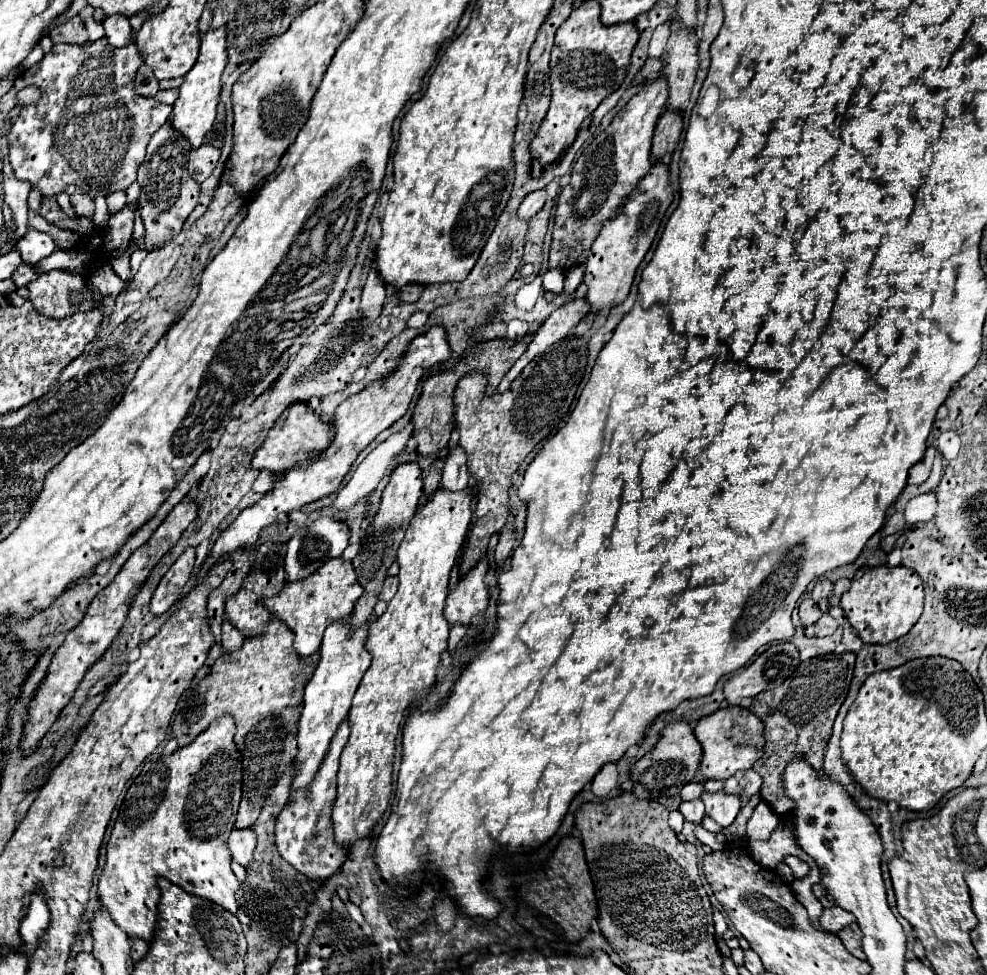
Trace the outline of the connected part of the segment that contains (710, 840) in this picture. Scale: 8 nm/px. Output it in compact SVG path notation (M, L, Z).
M702 826L696 828L695 836L702 844L709 846L713 851L723 850L727 845L722 833L709 832Z

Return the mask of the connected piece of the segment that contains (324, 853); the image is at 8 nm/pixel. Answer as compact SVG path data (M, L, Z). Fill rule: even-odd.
M344 721L340 725L340 731L336 731L336 739L332 739L332 747L330 747L328 755L324 757L324 763L322 763L320 771L316 773L312 787L308 787L306 791L292 793L286 807L282 809L282 813L276 819L278 853L300 873L304 873L316 881L324 881L324 879L332 877L340 869L340 865L348 859L348 851L334 843L334 831L332 831L332 819L330 819L332 803L336 799L338 761L340 761L340 753L344 749L344 745L348 741L348 735L350 735L348 721Z

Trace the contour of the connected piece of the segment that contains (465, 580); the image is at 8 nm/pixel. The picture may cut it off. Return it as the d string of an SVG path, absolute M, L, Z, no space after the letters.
M482 559L474 569L470 569L446 597L444 617L450 625L470 625L476 613L484 613L488 607L488 587L484 583L488 571L488 561Z

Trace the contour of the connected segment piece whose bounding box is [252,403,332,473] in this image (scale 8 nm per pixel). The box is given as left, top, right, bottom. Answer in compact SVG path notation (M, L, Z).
M294 403L274 423L266 441L256 451L252 459L252 469L256 471L266 469L272 473L280 473L288 467L294 467L298 461L306 459L310 453L320 453L322 449L326 449L330 439L332 439L332 427L328 425L328 421L324 421L318 413L314 413L306 403Z

